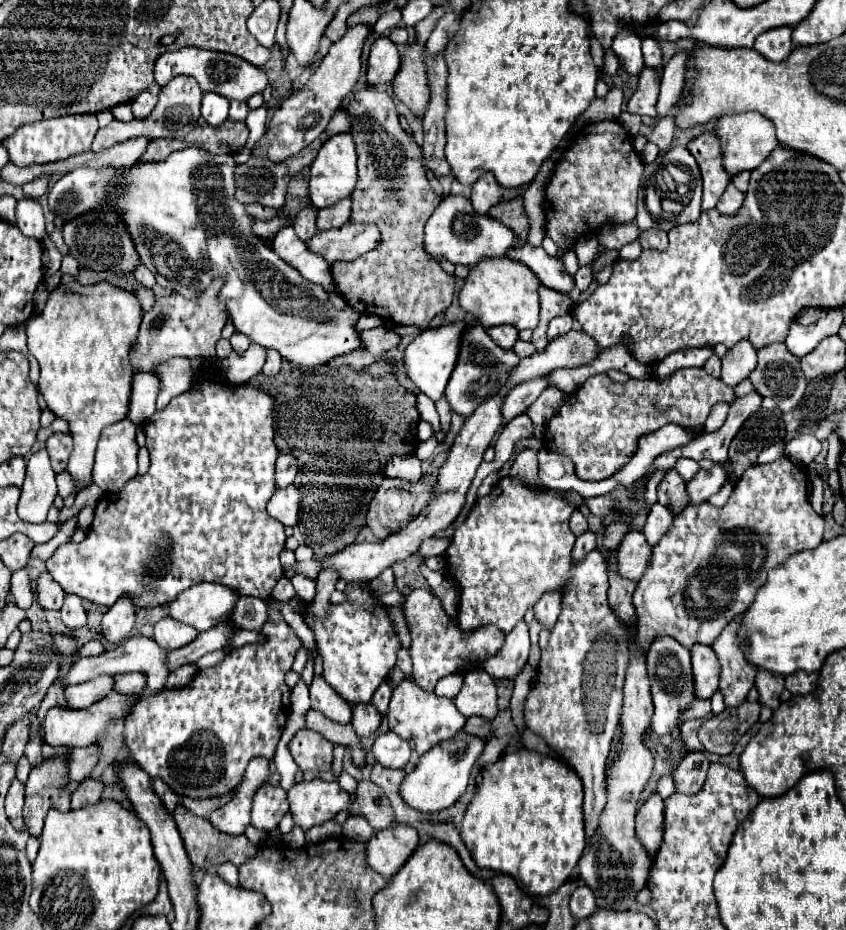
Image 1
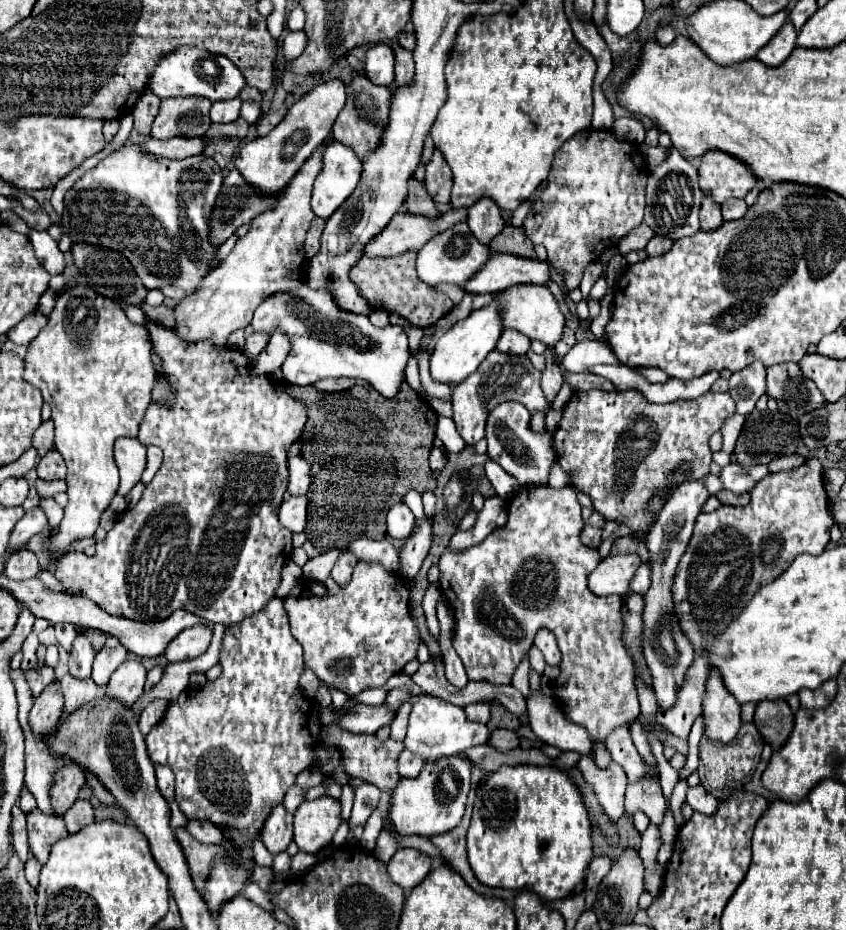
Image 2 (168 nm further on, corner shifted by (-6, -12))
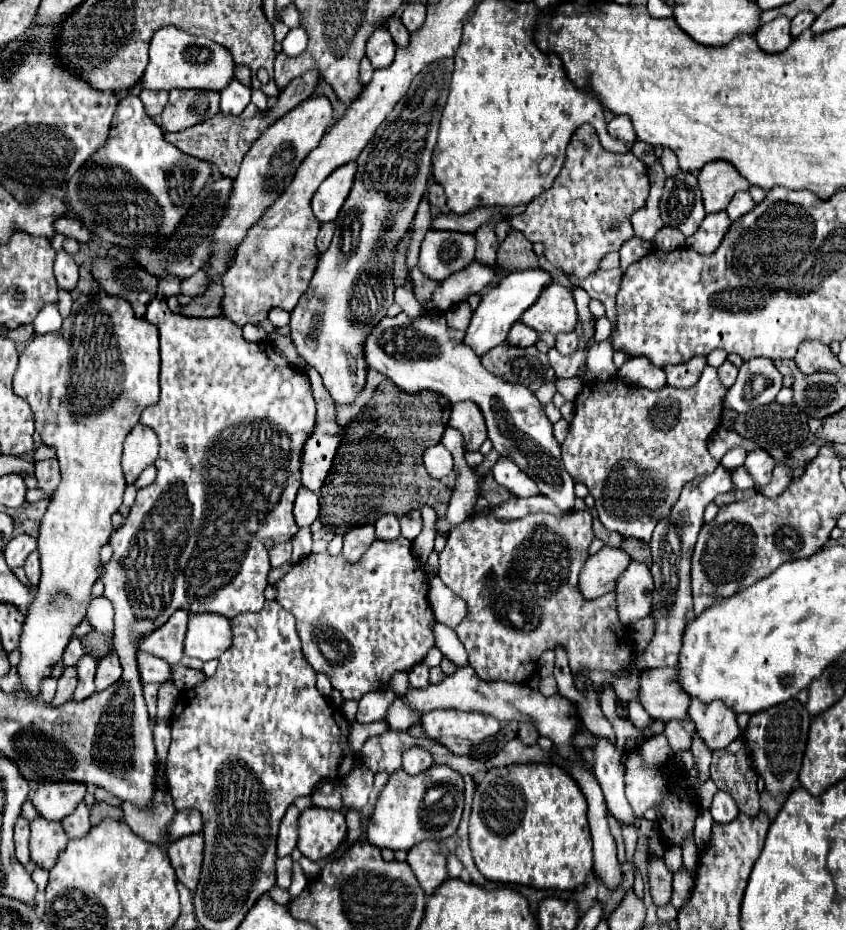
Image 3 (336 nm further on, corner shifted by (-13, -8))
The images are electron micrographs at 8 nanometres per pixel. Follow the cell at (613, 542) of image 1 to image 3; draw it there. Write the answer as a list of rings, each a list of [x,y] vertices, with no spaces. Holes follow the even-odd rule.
[[[625,538],[623,544],[621,544],[621,548],[623,548],[625,552],[629,552],[629,556],[631,556],[633,560],[639,560],[639,562],[651,566],[651,550],[649,550],[649,546],[647,546],[645,542],[635,540],[635,538]]]

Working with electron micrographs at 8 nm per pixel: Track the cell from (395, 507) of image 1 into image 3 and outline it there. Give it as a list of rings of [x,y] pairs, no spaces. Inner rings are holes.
[[[411,510],[407,514],[401,516],[401,534],[407,540],[415,540],[421,532],[421,512],[419,510]]]

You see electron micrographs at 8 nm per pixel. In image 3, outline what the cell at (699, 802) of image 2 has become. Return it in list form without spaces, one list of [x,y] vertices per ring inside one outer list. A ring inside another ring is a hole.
[[[719,790],[713,798],[711,814],[713,814],[713,820],[717,824],[729,824],[729,822],[733,822],[733,818],[737,818],[739,810],[737,810],[737,804],[733,802],[733,798]]]

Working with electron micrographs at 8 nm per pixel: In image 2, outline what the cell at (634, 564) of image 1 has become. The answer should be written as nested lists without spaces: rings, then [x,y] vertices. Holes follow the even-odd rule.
[[[638,554],[606,556],[598,564],[598,568],[588,576],[588,586],[596,596],[608,596],[608,594],[626,596],[640,564],[642,560]]]

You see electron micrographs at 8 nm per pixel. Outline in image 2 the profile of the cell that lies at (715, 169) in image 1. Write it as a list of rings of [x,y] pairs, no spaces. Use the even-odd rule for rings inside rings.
[[[704,196],[704,200],[702,200],[700,224],[702,224],[702,230],[714,230],[714,228],[718,228],[722,224],[720,204],[714,202],[710,196]]]

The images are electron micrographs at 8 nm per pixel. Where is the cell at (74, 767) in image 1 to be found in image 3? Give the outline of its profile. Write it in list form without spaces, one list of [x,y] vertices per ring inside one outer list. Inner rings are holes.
[[[45,782],[31,794],[31,802],[45,820],[63,820],[83,800],[87,786],[81,782]]]

